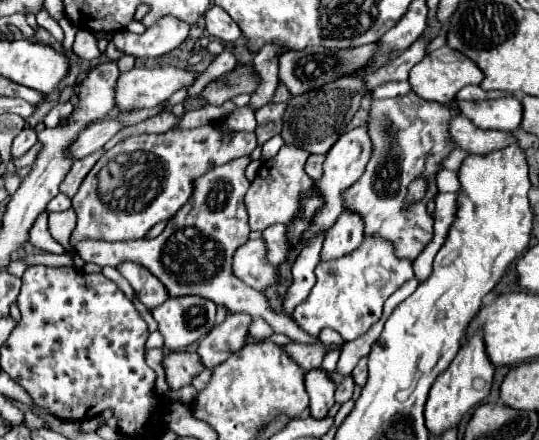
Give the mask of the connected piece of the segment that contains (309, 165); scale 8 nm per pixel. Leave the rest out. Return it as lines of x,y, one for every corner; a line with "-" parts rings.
310,155
308,161
306,161
306,173
314,179
314,181
320,181
320,177
324,175
322,171
322,163
324,163
324,155

